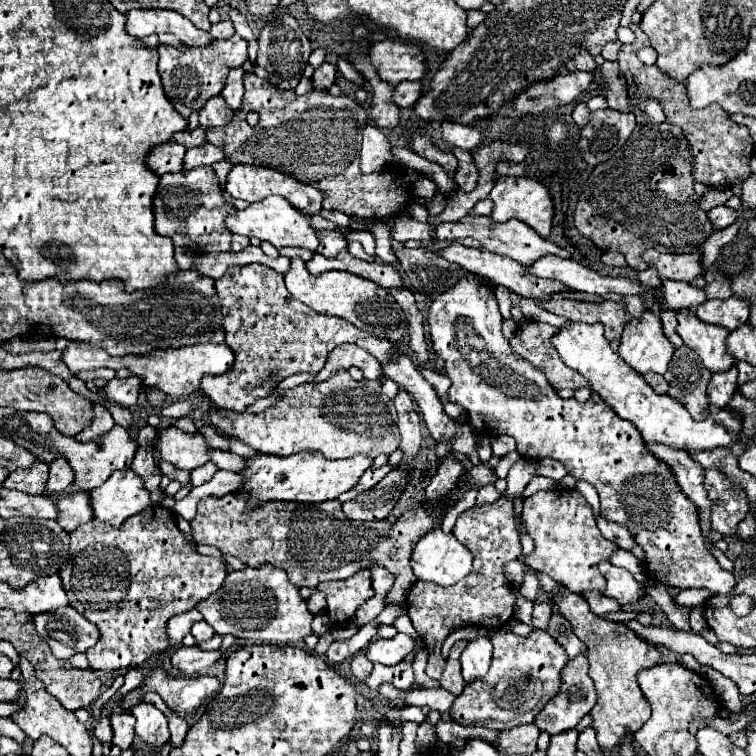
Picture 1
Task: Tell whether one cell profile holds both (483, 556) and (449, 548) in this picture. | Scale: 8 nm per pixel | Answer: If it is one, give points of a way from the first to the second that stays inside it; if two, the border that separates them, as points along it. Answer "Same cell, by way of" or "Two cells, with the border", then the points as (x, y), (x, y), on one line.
Two cells, with the border (462, 580), (462, 578), (467, 578), (471, 572), (473, 554), (467, 546), (458, 542), (453, 533)

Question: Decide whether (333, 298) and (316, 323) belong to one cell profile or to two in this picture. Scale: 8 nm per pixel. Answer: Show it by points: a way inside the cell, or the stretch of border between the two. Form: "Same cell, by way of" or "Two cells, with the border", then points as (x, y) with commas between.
Two cells, with the border (283, 272), (288, 292), (296, 300), (309, 306), (313, 311), (343, 318), (360, 330), (365, 330), (374, 336), (388, 339), (390, 342), (397, 344)

